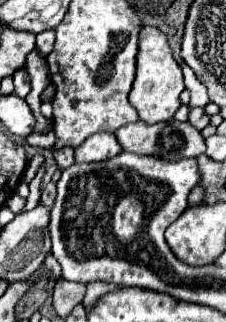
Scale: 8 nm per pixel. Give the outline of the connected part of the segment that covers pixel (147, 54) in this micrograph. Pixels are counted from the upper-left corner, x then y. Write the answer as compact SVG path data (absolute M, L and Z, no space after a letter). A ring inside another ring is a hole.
M143 26L139 32L139 52L137 52L137 76L129 92L129 102L137 110L139 118L147 124L167 122L181 106L179 94L183 92L183 72L173 58L173 52L167 44L167 38L161 30L153 26Z

